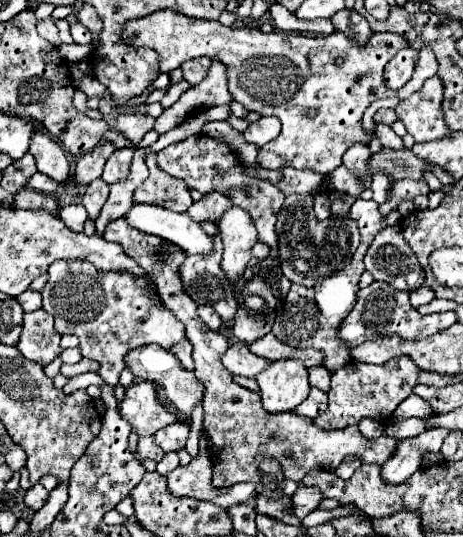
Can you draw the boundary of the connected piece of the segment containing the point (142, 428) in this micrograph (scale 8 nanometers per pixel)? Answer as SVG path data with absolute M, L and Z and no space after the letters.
M153 381L135 383L127 389L125 399L119 403L119 415L139 431L139 435L153 435L157 429L177 421L157 401L159 387Z

